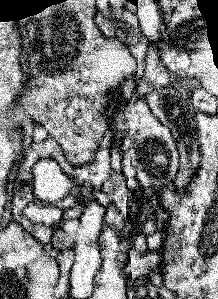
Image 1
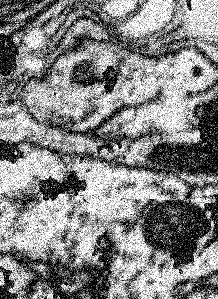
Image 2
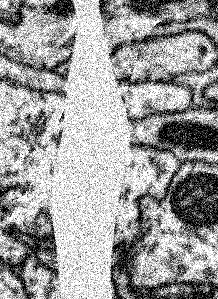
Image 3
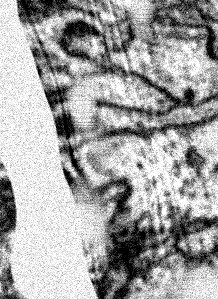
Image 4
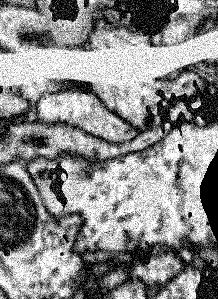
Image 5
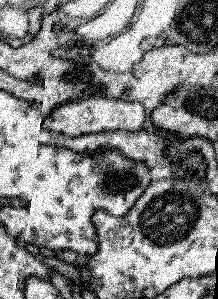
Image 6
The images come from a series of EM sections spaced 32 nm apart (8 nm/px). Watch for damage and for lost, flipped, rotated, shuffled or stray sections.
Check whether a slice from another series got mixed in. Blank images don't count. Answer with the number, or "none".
1

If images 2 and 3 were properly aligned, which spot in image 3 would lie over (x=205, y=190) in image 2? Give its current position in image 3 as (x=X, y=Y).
(x=192, y=167)

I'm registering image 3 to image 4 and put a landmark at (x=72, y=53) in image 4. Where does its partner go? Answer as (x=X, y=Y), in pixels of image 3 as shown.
(x=202, y=66)

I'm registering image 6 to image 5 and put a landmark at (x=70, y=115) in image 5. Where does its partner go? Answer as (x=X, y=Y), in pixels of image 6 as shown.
(x=112, y=121)

